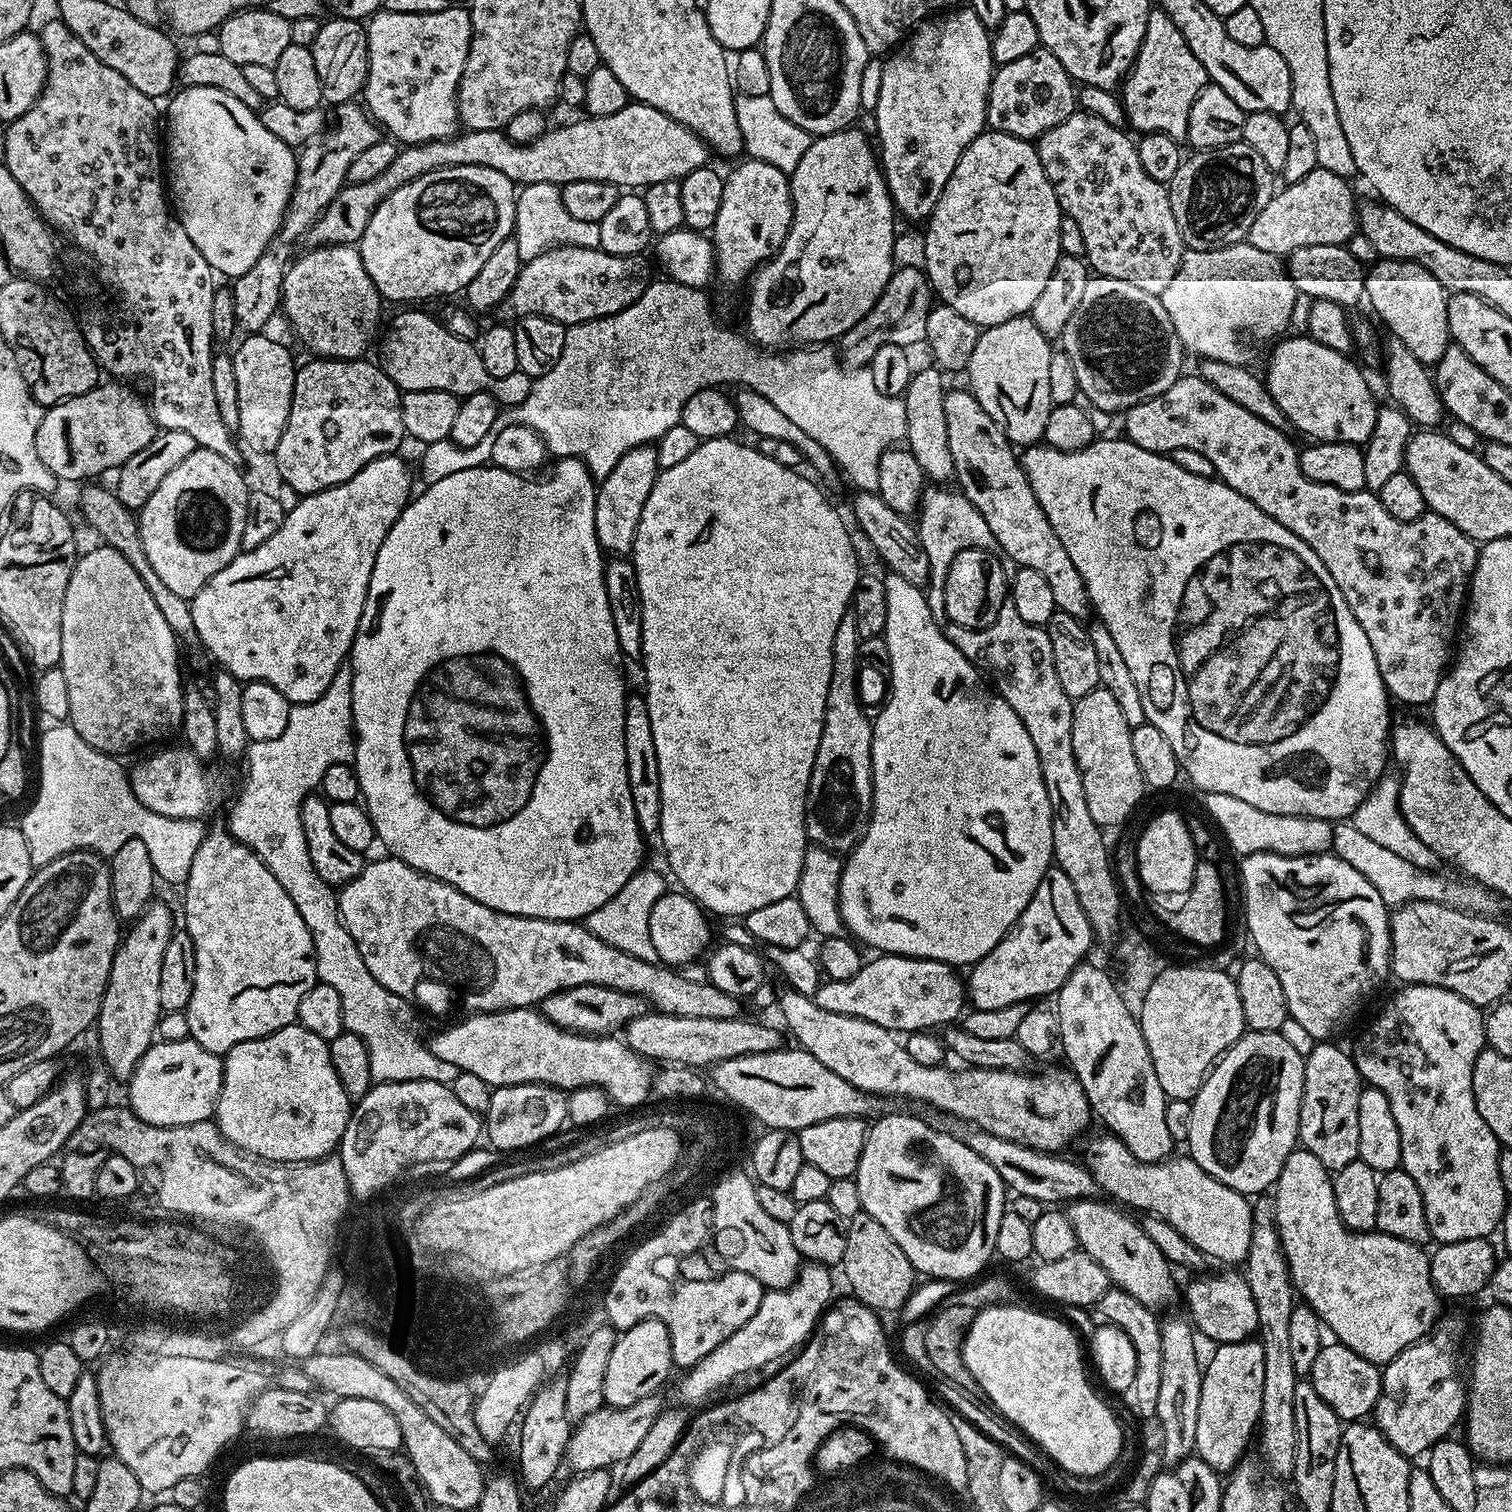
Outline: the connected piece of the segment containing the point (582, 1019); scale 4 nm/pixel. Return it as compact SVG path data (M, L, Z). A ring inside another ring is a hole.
M593 984L565 988L562 992L550 994L540 1001L538 1008L551 1024L556 1024L567 1032L580 1032L583 1036L606 1036L619 1033L625 1024L650 1011L648 1001L640 996L614 990L610 986Z

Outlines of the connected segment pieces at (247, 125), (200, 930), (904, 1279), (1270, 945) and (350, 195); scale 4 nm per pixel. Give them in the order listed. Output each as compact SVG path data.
M214 86L181 87L168 102L166 192L170 197L170 203L176 213L176 217L182 222L182 230L186 230L186 235L190 237L190 242L194 242L194 246L198 246L199 252L202 253L202 258L206 258L206 262L210 262L213 273L219 274L221 277L223 277L222 275L229 276L229 278L242 276L254 266L254 262L257 262L258 258L262 257L262 252L270 245L271 240L275 238L279 228L282 226L287 204L290 202L291 192L295 186L297 153L289 144L282 142L282 138L277 138L274 134L270 134L270 130L266 130L266 126L262 126L260 117L254 109L242 102L238 102L238 98L234 98L231 94L226 94L226 90L214 90Z
M227 830L221 832L208 832L200 836L200 845L190 862L190 874L182 885L184 891L184 924L183 931L190 934L190 942L194 942L194 994L190 994L190 1002L187 1006L188 1034L193 1040L197 1040L206 1050L223 1054L228 1052L238 1042L250 1042L254 1038L262 1038L282 1030L286 1026L296 1023L298 1014L298 1002L318 983L316 979L316 955L314 954L314 942L310 938L310 930L306 930L306 922L302 922L302 914L290 902L290 894L282 890L278 878L270 874L266 862L258 858L254 850L250 850L242 842L238 842L232 833Z
M863 1210L847 1221L846 1254L842 1261L844 1280L855 1299L860 1300L868 1308L873 1308L878 1314L884 1312L899 1313L904 1303L910 1298L912 1291L918 1284L916 1267L902 1254L902 1246L886 1234L886 1230L870 1214Z
M1331 851L1319 852L1317 856L1283 856L1273 852L1255 852L1243 857L1240 863L1240 880L1244 883L1244 920L1248 923L1248 932L1252 935L1252 944L1257 948L1259 959L1265 960L1278 974L1278 982L1282 982L1282 990L1286 993L1288 1014L1291 1023L1297 1024L1312 1042L1328 1042L1355 1018L1360 1012L1360 1003L1383 982L1389 979L1392 970L1392 931L1390 930L1390 908L1384 903L1382 894L1350 866L1350 862L1342 862Z
M630 102L618 114L605 116L588 116L584 120L576 120L569 128L549 127L539 138L529 144L519 144L508 137L507 131L478 130L477 132L461 131L447 140L431 140L425 144L410 144L401 147L396 153L394 162L386 166L378 174L378 178L370 178L357 184L346 183L340 193L326 206L323 213L309 228L306 240L309 245L350 244L359 245L362 234L366 230L366 222L374 214L376 207L384 201L398 186L406 186L406 182L414 182L422 174L430 174L430 170L442 170L454 166L486 166L490 170L498 170L498 174L506 174L512 183L525 186L532 183L552 183L559 186L570 182L610 182L621 190L643 190L654 182L667 180L683 180L686 174L705 167L709 163L710 149L697 132L692 132L682 122L674 122L662 110L654 110L654 106Z

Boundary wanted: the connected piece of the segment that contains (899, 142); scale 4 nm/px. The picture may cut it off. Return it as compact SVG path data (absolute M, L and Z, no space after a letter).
M971 6L958 8L941 11L917 24L911 35L887 57L889 60L880 72L874 136L877 136L878 159L892 195L892 206L903 219L905 216L908 220L927 221L938 198L942 198L946 182L950 182L950 174L954 174L954 166L958 166L958 158L985 131L988 122L986 110L994 71L992 37Z

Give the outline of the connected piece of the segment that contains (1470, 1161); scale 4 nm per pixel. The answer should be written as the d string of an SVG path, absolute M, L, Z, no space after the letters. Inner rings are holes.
M1406 984L1397 987L1397 992L1389 998L1384 1004L1384 1009L1377 1014L1372 1020L1372 1025L1365 1030L1360 1036L1360 1041L1356 1044L1356 1049L1351 1049L1350 1055L1353 1060L1356 1061L1356 1068L1360 1071L1360 1079L1365 1085L1382 1090L1386 1094L1386 1098L1390 1101L1390 1110L1394 1113L1394 1122L1398 1122L1398 1134L1402 1137L1402 1158L1400 1159L1400 1167L1403 1168L1406 1174L1410 1174L1410 1178L1414 1178L1414 1182L1418 1182L1418 1190L1422 1190L1422 1206L1426 1206L1426 1226L1428 1227L1428 1235L1437 1245L1449 1244L1450 1242L1466 1242L1466 1238L1488 1238L1493 1234L1492 1231L1499 1229L1501 1227L1502 1221L1504 1219L1504 1210L1506 1207L1506 1197L1504 1191L1502 1190L1502 1178L1498 1178L1498 1158L1500 1157L1502 1151L1502 1145L1498 1138L1493 1134L1486 1124L1482 1120L1481 1114L1478 1112L1478 1106L1475 1104L1475 1094L1474 1094L1474 1064L1478 1061L1478 1056L1481 1051L1486 1048L1484 1043L1484 1018L1485 1013L1481 1011L1479 1007L1470 1002L1466 1002L1466 998L1462 998L1462 994L1454 994L1454 990L1446 990L1442 986L1426 986L1425 984Z

